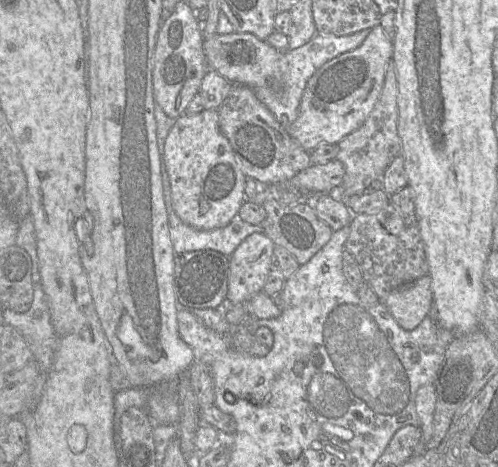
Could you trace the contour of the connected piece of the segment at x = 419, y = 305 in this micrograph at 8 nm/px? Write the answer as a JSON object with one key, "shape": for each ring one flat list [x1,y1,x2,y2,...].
{"shape":[[430,275,396,288,381,302,385,303,401,328,413,330,432,311]]}

